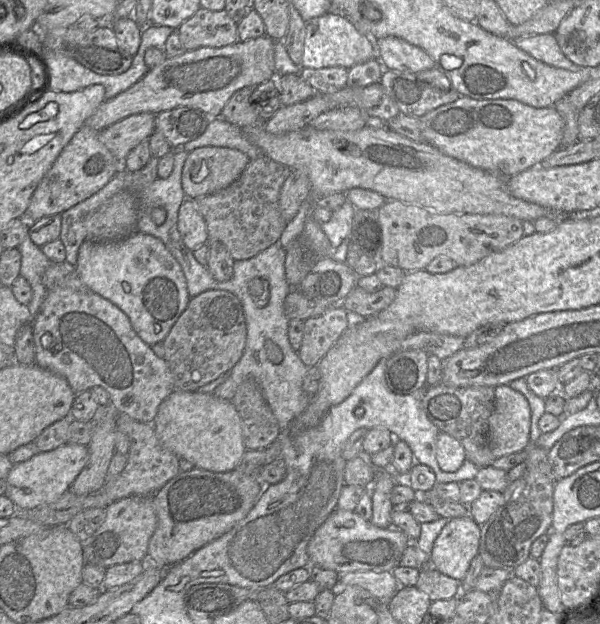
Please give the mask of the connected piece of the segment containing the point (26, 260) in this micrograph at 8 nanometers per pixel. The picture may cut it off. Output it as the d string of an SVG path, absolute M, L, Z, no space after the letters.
M30 236L25 237L18 249L21 253L20 275L28 281L32 289L32 298L27 307L34 320L47 293L42 278L52 262L41 247L32 242Z

